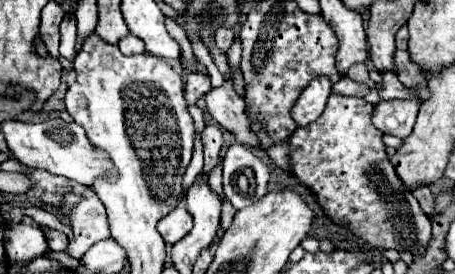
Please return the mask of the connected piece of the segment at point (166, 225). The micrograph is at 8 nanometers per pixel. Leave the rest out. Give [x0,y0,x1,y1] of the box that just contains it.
[157,205,193,245]

